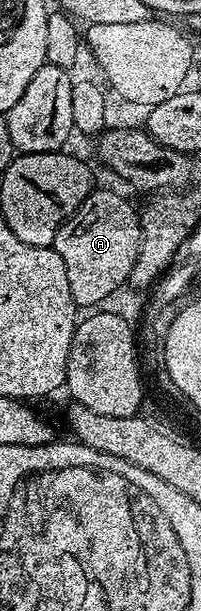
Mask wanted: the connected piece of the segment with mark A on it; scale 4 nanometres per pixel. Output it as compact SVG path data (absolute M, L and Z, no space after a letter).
M95 188L91 191L84 199L84 203L80 203L80 207L75 211L74 214L66 220L61 227L56 231L54 236L54 248L60 255L60 259L64 259L64 271L68 271L68 291L72 291L72 299L74 300L75 306L82 307L82 305L94 305L90 307L98 307L101 301L106 301L114 292L117 291L121 285L125 286L130 280L130 272L132 271L132 263L136 263L136 255L140 251L140 239L142 238L142 222L140 220L140 213L137 208L133 209L130 206L131 202L127 198L121 197L120 195L112 195L112 191L104 191L100 188Z

